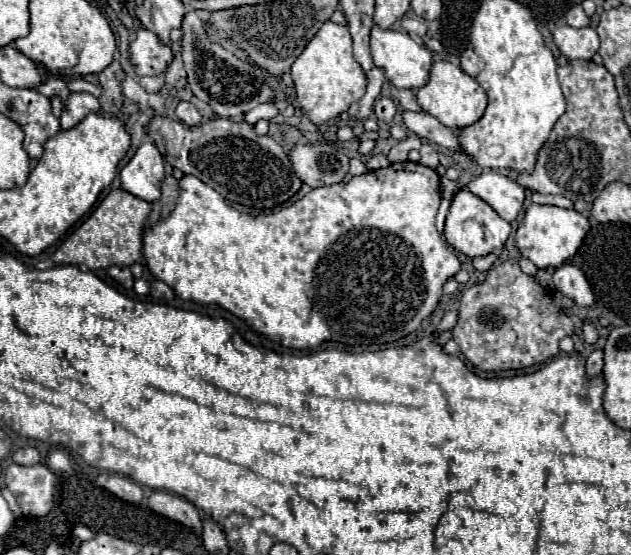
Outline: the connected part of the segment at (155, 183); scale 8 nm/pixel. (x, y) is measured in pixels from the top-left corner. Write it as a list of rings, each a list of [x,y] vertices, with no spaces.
[[[145,141],[121,169],[121,187],[145,201],[157,201],[161,197],[163,179],[163,157],[151,141]]]

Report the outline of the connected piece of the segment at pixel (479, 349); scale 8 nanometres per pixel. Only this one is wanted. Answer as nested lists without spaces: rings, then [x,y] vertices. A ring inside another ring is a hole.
[[[507,259],[501,265],[495,265],[487,271],[485,281],[475,283],[465,289],[461,297],[459,307],[459,319],[453,327],[453,339],[461,347],[461,353],[469,363],[473,363],[477,369],[483,371],[509,371],[509,369],[525,369],[531,365],[545,363],[559,355],[559,341],[565,335],[573,335],[573,321],[569,313],[565,313],[561,307],[557,307],[535,277],[525,275],[519,269],[517,259]]]

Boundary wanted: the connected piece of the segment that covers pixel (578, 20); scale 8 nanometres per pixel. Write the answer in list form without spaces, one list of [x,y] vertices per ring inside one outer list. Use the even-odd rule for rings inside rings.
[[[575,5],[575,7],[571,7],[571,9],[567,11],[565,23],[571,25],[571,27],[587,27],[587,25],[589,25],[589,17],[585,15],[585,11],[583,11],[581,5]]]

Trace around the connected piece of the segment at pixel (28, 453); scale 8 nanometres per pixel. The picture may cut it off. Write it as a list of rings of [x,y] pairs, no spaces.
[[[21,447],[13,453],[13,463],[17,463],[17,465],[33,465],[39,461],[41,461],[41,455],[35,447]]]

